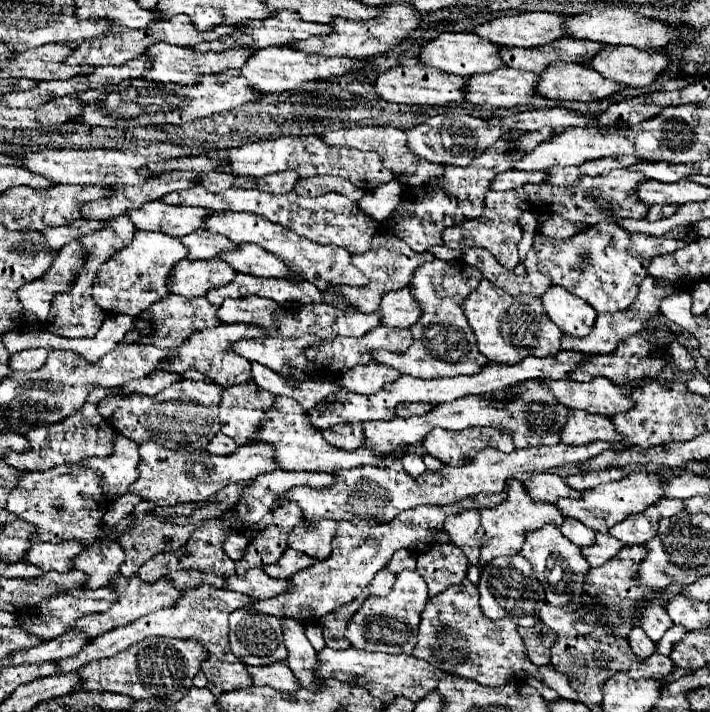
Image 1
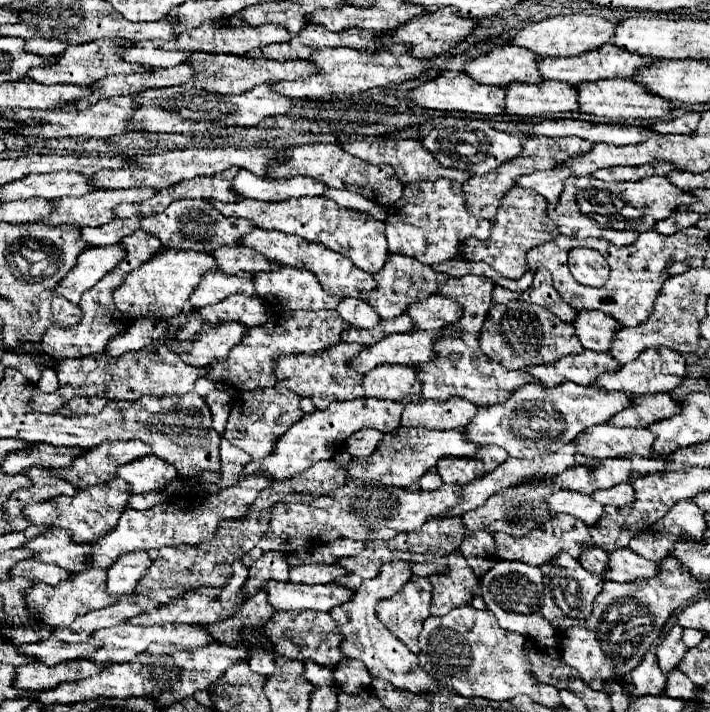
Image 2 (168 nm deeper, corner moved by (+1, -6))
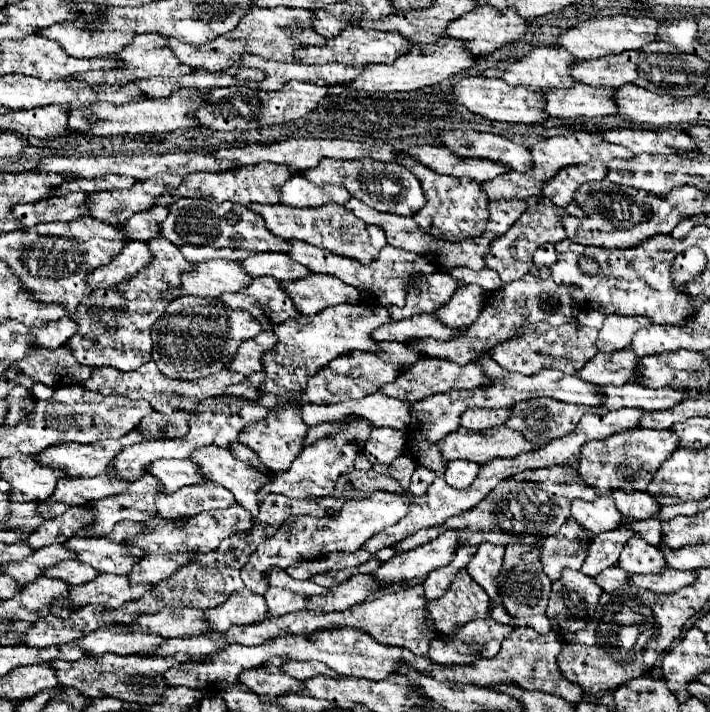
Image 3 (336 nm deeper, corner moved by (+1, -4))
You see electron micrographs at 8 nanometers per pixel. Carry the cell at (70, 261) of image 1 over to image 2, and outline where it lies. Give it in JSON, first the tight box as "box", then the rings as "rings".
{"box":[56,245,124,303],"rings":[[[122,245],[88,247],[88,251],[84,251],[84,255],[80,255],[80,259],[76,261],[72,273],[68,273],[60,281],[60,287],[56,287],[56,295],[64,295],[72,303],[78,303],[80,295],[94,283],[98,283],[108,271],[112,271],[122,257],[124,257]]]}

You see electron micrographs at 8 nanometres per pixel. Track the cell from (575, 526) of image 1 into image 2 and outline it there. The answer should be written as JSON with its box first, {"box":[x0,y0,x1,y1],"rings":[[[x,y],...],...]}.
{"box":[578,547,608,577],"rings":[[[588,547],[588,551],[584,551],[584,555],[580,555],[578,559],[588,571],[596,573],[602,577],[602,571],[606,569],[606,563],[608,563],[608,553],[604,553],[602,549],[598,547]]]}

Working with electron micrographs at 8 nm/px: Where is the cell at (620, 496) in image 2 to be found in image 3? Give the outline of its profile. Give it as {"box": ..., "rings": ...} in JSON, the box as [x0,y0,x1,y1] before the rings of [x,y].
{"box":[612,491,660,521],"rings":[[[612,491],[612,497],[616,501],[616,507],[624,517],[632,517],[634,521],[652,519],[660,513],[660,503],[654,501],[648,493],[624,493],[624,491]]]}

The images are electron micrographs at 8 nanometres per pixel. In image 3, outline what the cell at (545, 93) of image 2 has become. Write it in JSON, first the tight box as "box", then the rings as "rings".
{"box":[546,83,618,117],"rings":[[[576,83],[572,89],[548,89],[546,113],[550,117],[606,117],[618,115],[614,89]]]}

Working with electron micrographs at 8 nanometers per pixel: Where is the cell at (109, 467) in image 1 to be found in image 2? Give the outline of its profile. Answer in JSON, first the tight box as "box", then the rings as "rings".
{"box":[116,455,176,495],"rings":[[[146,455],[140,459],[134,459],[132,463],[126,463],[120,467],[116,477],[124,479],[130,485],[130,495],[132,493],[144,493],[144,491],[156,491],[164,487],[170,479],[174,479],[176,467],[154,457]]]}

